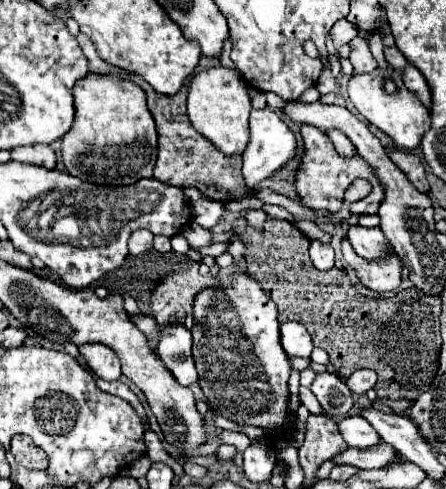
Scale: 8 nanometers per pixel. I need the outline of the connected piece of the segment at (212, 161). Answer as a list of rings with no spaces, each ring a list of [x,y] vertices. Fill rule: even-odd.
[[[80,33],[76,39],[78,39],[80,49],[84,51],[84,55],[88,59],[90,73],[128,77],[128,79],[132,79],[136,85],[140,85],[146,91],[146,95],[148,95],[148,107],[152,111],[152,117],[154,117],[156,129],[158,129],[158,161],[156,161],[156,167],[154,167],[154,179],[170,183],[170,185],[176,185],[176,187],[182,187],[182,189],[196,187],[208,199],[216,199],[216,201],[230,201],[230,199],[244,197],[242,173],[240,173],[240,169],[242,169],[242,157],[240,155],[236,155],[236,157],[222,155],[204,135],[200,135],[192,127],[192,123],[188,121],[188,115],[186,115],[186,97],[188,97],[190,81],[194,79],[194,75],[198,75],[198,71],[206,71],[206,69],[218,65],[220,63],[218,57],[200,57],[194,73],[184,81],[184,87],[178,91],[178,95],[162,95],[162,93],[154,93],[154,89],[142,77],[132,75],[128,71],[120,71],[118,67],[108,65],[106,61],[102,61],[98,57],[92,41],[84,33]]]

